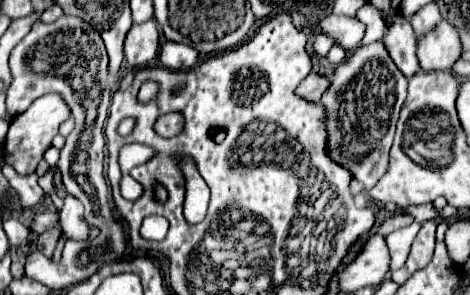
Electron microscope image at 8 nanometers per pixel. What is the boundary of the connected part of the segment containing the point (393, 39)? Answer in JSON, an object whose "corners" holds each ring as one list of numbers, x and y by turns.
{"corners":[[393,19,393,27,389,27,387,35,383,37,383,43,387,45,391,59,407,79,411,79,421,69,415,57,417,39,407,19]]}

